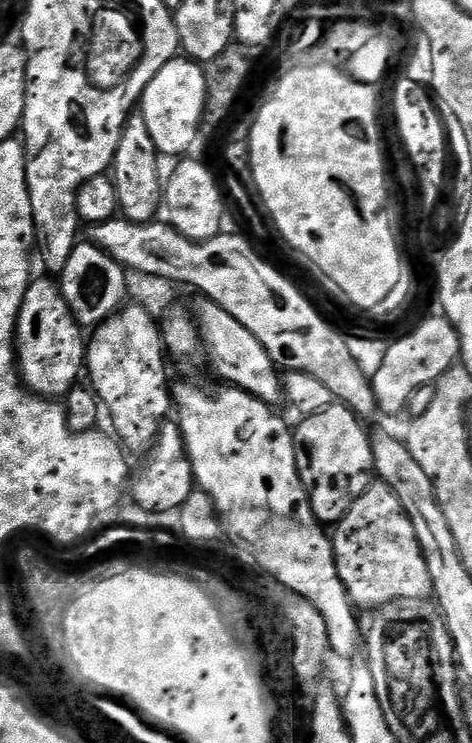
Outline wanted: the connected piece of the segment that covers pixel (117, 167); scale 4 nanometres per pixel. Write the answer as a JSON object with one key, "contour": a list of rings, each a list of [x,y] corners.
{"contour":[[[139,110],[128,117],[126,126],[122,130],[122,138],[118,142],[118,150],[112,159],[110,179],[116,185],[116,202],[122,209],[123,219],[134,224],[151,224],[157,219],[156,211],[162,208],[162,176],[160,178],[160,163],[162,157],[156,151],[154,138],[150,138],[150,129],[146,126],[146,118]]]}

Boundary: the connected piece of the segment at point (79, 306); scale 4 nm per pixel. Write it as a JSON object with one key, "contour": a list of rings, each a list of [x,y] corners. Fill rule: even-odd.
{"contour":[[[78,242],[66,262],[66,270],[58,273],[58,283],[60,293],[66,298],[76,321],[85,329],[95,330],[125,307],[129,299],[128,277],[130,276],[125,267],[98,245]]]}

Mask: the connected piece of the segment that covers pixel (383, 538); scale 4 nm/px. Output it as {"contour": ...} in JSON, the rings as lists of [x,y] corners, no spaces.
{"contour":[[[373,482],[362,498],[350,506],[340,523],[335,525],[332,549],[336,555],[338,574],[346,586],[348,596],[353,605],[361,609],[379,610],[394,600],[422,600],[432,596],[430,570],[426,570],[426,558],[422,554],[422,546],[418,544],[418,534],[414,534],[414,526],[410,524],[402,502],[398,502],[398,494],[388,484]]]}

